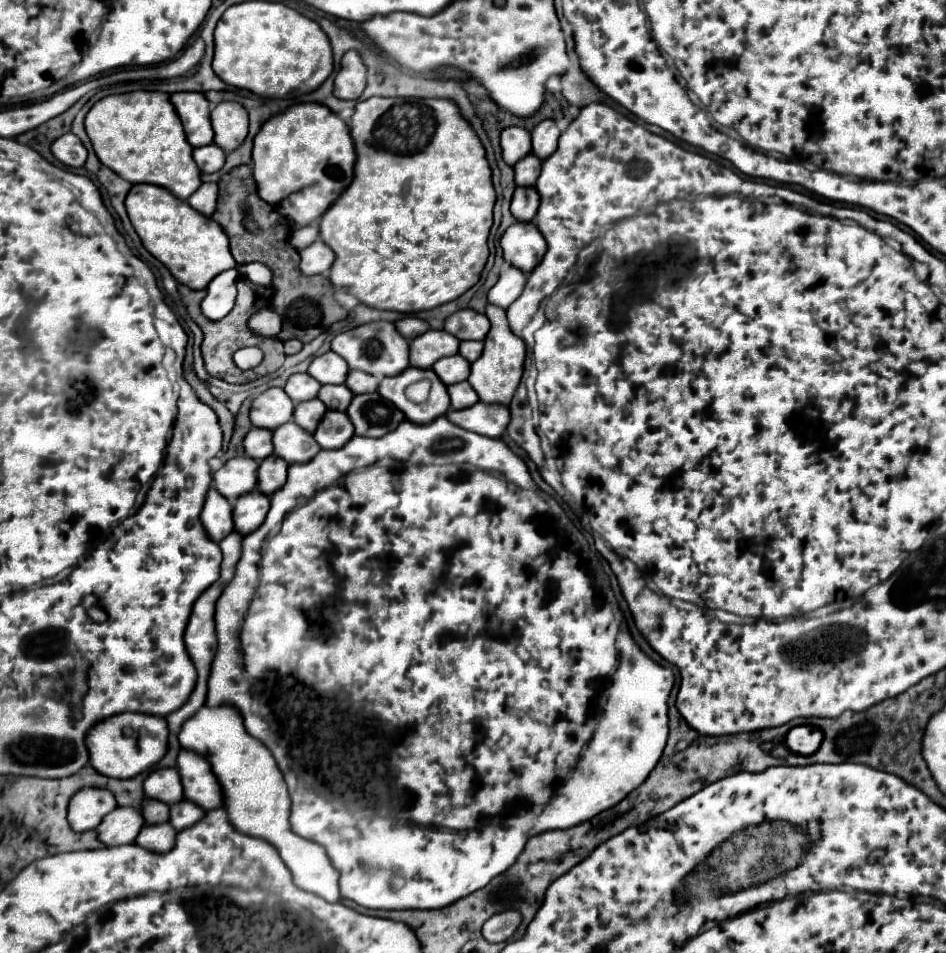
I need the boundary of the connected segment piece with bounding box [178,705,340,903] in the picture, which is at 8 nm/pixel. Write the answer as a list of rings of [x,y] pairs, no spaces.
[[[220,705],[220,707],[202,707],[196,717],[190,717],[184,723],[184,729],[178,733],[180,745],[186,751],[194,751],[202,755],[214,775],[218,777],[222,791],[224,791],[224,809],[228,811],[228,819],[232,821],[234,829],[250,835],[260,837],[272,843],[286,867],[290,869],[294,883],[310,893],[320,895],[328,903],[340,901],[338,891],[338,871],[330,865],[328,855],[322,845],[304,839],[290,829],[290,795],[284,783],[284,777],[264,743],[248,735],[242,723],[242,715],[236,707]]]

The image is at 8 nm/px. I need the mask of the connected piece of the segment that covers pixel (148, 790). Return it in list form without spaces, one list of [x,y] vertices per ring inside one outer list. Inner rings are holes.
[[[174,767],[170,769],[156,769],[144,781],[144,793],[150,799],[162,801],[166,805],[174,805],[184,799],[184,789],[180,775]]]

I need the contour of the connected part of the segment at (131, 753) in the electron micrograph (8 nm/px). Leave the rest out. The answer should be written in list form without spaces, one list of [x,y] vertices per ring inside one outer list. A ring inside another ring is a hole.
[[[120,713],[102,721],[100,725],[92,727],[88,733],[88,751],[90,751],[90,765],[106,775],[116,779],[136,777],[140,773],[150,771],[158,761],[168,753],[168,723],[164,717],[158,715],[140,715],[140,713]],[[124,727],[132,729],[132,735],[124,733]]]

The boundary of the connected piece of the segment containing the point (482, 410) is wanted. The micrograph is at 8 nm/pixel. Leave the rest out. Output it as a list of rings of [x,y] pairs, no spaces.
[[[478,401],[472,407],[454,411],[450,409],[448,419],[466,429],[466,431],[474,431],[478,435],[488,435],[488,437],[502,437],[502,433],[506,431],[506,425],[510,421],[510,411],[504,405],[484,405],[482,401]]]

